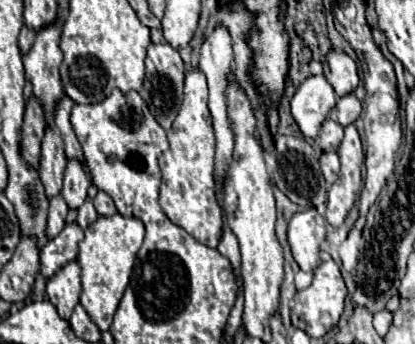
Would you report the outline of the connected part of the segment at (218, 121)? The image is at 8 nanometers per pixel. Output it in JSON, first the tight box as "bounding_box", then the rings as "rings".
{"bounding_box":[199,24,233,188],"rings":[[[217,24],[213,28],[213,32],[205,38],[203,46],[201,46],[201,54],[199,54],[199,70],[207,76],[207,84],[209,84],[209,110],[213,116],[213,128],[215,128],[215,140],[217,140],[217,152],[215,152],[215,176],[217,176],[217,188],[221,188],[221,182],[225,178],[225,170],[227,164],[231,160],[231,152],[233,152],[233,132],[229,128],[229,120],[227,120],[227,106],[225,106],[225,84],[227,84],[227,76],[231,72],[231,64],[233,64],[233,46],[231,46],[231,36],[225,24]]]}

